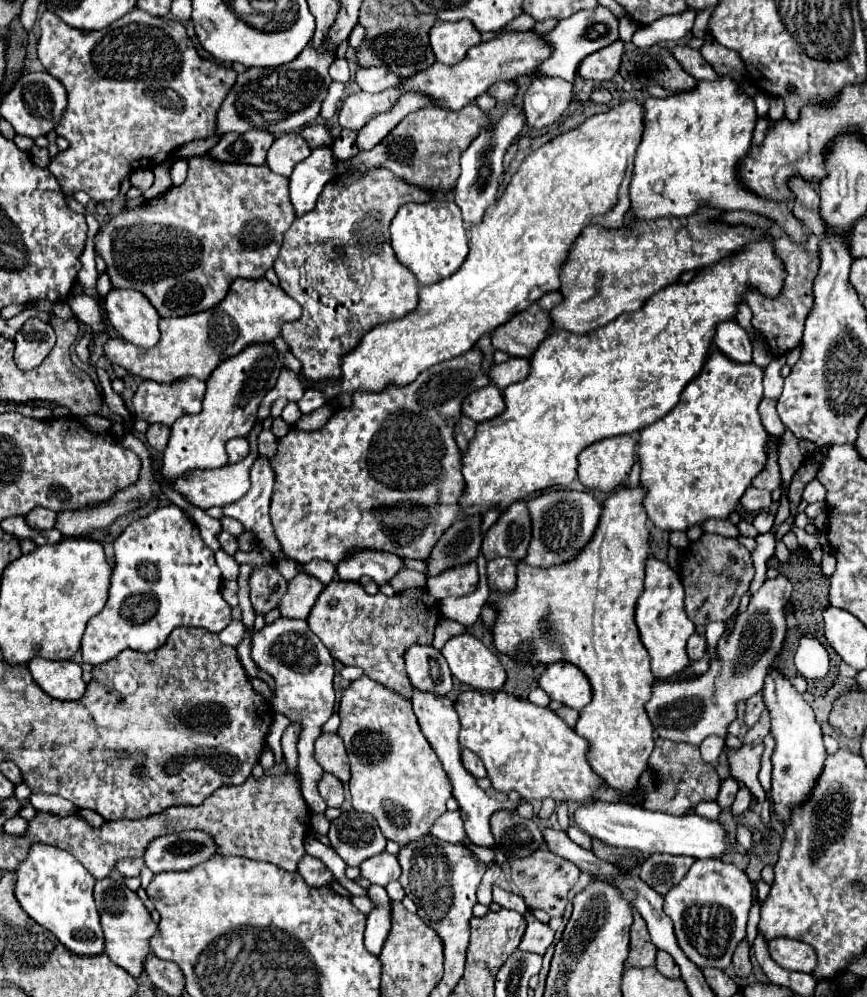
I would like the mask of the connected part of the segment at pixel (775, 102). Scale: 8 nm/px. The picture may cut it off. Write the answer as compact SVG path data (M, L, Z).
M772 96L768 111L769 117L774 121L781 119L784 116L784 109L783 99L781 97Z

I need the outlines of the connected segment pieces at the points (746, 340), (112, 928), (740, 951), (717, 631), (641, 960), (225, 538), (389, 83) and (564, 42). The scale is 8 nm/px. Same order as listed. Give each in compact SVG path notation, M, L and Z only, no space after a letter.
M722 321L716 327L714 335L716 347L736 363L750 363L752 361L752 341L750 335L734 321Z
M102 879L96 881L94 887L94 901L100 913L100 923L104 931L104 947L110 961L114 961L118 967L126 969L132 977L140 979L142 975L142 959L146 953L150 953L150 937L156 933L158 925L150 919L148 909L140 901L140 897L130 891L122 881L116 879Z
M742 939L742 943L736 947L732 965L734 965L734 971L736 971L738 977L746 979L746 977L750 975L750 971L752 971L752 963L750 963L750 945L748 945L746 939Z
M710 623L706 627L706 639L708 639L708 659L716 661L716 645L718 645L718 639L724 635L724 625L726 623Z
M638 911L634 913L632 933L630 933L630 955L626 961L626 967L652 967L656 957L656 947L650 943L650 935L646 931L646 921Z
M220 533L220 545L222 545L222 549L228 553L228 555L236 555L238 551L240 551L240 547L238 547L238 539L234 537L234 535L230 535L230 533Z
M384 67L360 69L356 73L356 83L366 93L380 93L380 91L384 91L388 87L396 87L400 81L402 81L402 77L386 71Z
M598 5L594 11L578 11L568 19L560 19L550 33L542 35L542 39L552 47L552 55L534 71L534 75L560 77L568 83L574 83L580 61L618 39L618 19L606 7Z

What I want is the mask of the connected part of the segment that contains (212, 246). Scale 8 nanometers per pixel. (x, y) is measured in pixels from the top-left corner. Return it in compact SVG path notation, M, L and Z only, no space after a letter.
M206 155L190 157L186 181L136 209L126 209L108 219L94 239L96 251L106 261L112 287L140 291L160 317L200 313L218 305L228 295L236 277L260 279L274 265L282 247L282 237L296 219L288 193L288 179L272 173L266 165L218 163Z

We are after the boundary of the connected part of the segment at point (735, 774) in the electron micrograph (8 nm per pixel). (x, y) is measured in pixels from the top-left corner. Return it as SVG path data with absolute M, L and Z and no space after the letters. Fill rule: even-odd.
M742 745L740 749L728 749L728 763L730 776L743 782L760 803L766 799L764 789L760 787L758 773L761 766L762 751L764 745ZM742 775L742 777L740 777Z

